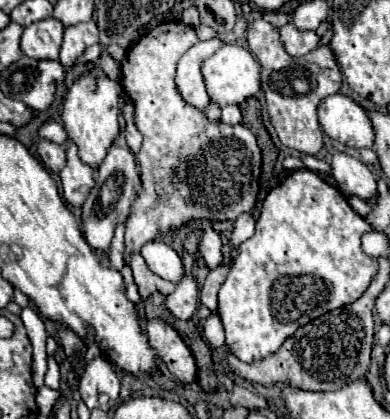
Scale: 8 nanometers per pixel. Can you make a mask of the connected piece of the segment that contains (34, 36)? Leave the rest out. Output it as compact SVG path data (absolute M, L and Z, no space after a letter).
M56 18L38 20L24 28L20 48L26 56L36 60L58 60L64 30L66 26Z

